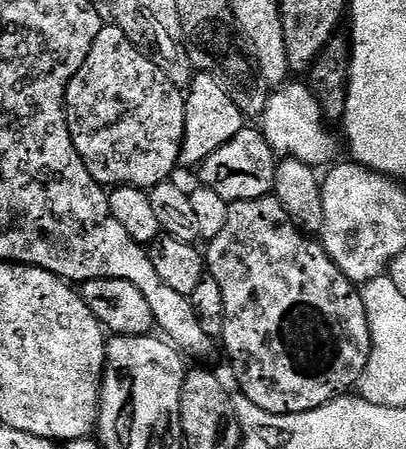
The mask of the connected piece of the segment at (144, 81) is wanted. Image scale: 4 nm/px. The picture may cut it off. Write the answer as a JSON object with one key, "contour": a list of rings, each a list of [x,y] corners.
{"contour":[[[103,25],[96,44],[88,52],[88,60],[72,76],[66,89],[66,119],[72,144],[84,160],[88,172],[103,188],[136,186],[149,188],[167,181],[174,169],[179,169],[178,157],[184,140],[184,116],[186,96],[176,84],[172,84],[154,63],[149,53],[138,50],[137,41],[118,26]]]}

